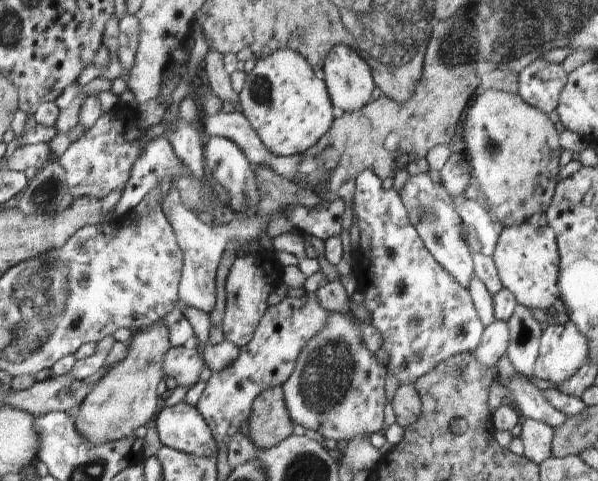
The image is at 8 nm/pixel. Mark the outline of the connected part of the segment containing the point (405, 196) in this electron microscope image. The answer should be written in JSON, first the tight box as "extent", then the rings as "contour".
{"extent":[398,172,474,288],"contour":[[[425,172],[409,176],[398,194],[408,213],[409,223],[419,234],[427,251],[457,280],[457,283],[461,284],[461,287],[467,288],[474,277],[472,253],[463,239],[462,219],[456,212],[454,201],[447,190],[434,182],[429,173]]]}

